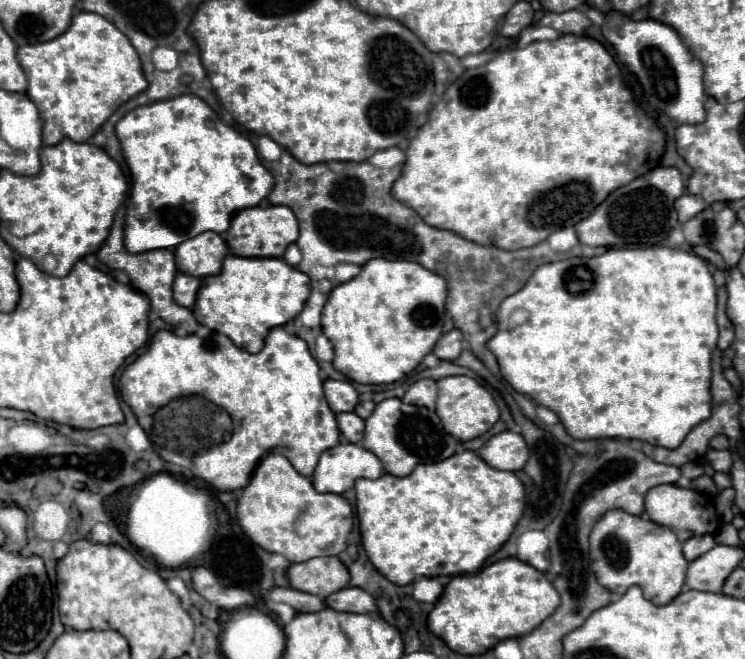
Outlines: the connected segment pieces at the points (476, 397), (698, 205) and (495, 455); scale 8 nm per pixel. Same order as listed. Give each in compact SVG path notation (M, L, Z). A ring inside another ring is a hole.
M445 377L437 381L439 387L439 397L437 397L437 415L445 427L455 439L459 441L469 441L475 437L481 437L487 433L499 419L499 407L491 393L471 377Z
M685 193L681 199L677 199L675 207L677 207L677 213L679 213L679 221L685 223L685 221L693 219L697 213L701 213L705 209L705 201L697 199L697 195Z
M503 431L491 437L481 449L479 455L495 469L519 471L529 459L529 449L525 439L519 433Z

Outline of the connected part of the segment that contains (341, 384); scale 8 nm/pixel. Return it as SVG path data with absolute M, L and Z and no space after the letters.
M327 379L323 383L323 387L325 387L325 399L327 399L329 407L335 413L353 411L355 405L359 403L359 395L357 395L355 387L349 381L333 381L333 379Z

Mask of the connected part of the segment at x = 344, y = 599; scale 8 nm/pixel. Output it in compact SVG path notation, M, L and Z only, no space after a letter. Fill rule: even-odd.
M345 587L325 599L325 603L335 611L351 611L351 613L379 613L375 597L359 587Z

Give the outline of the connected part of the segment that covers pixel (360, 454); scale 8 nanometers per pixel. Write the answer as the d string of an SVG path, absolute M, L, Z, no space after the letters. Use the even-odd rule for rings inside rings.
M339 443L321 453L313 473L313 485L321 493L345 493L355 485L355 479L379 479L383 463L361 445Z

